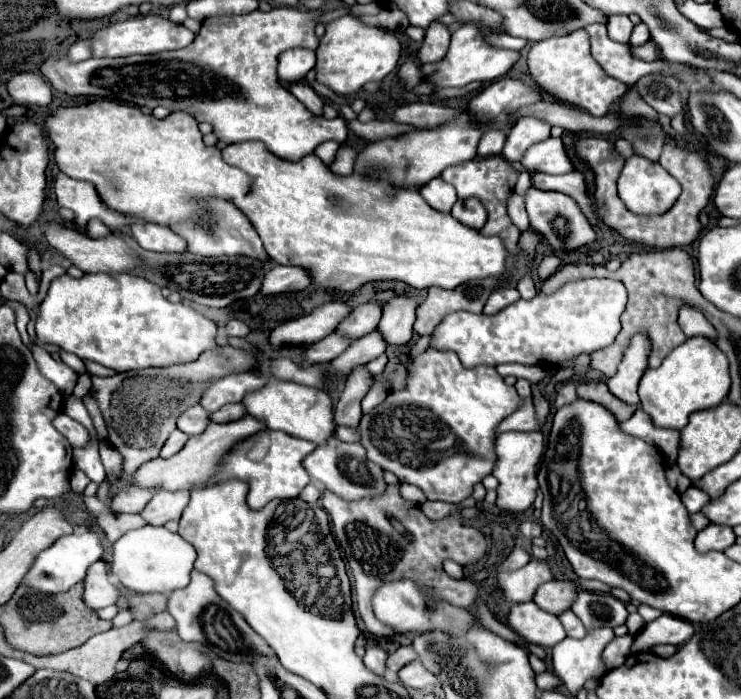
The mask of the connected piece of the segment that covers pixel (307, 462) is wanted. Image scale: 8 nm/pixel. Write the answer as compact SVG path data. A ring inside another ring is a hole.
M335 437L327 439L325 445L317 445L315 451L303 459L303 467L313 481L319 481L325 489L341 495L341 499L363 499L365 495L379 495L379 491L387 487L385 482L388 485L399 483L393 473L385 471L383 475L381 467L375 467L375 463L367 459L361 443L343 443Z

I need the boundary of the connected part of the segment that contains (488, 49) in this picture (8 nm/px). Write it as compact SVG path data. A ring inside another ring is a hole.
M465 23L453 31L449 55L439 63L421 65L421 69L425 73L425 79L433 81L437 85L437 89L441 89L441 87L465 87L467 83L473 83L473 81L495 81L495 79L503 77L517 63L519 57L521 57L519 51L489 45L485 35L481 33L481 29L477 29L471 23Z

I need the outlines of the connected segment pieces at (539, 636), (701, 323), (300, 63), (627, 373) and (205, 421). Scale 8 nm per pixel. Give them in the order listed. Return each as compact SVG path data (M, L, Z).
M533 601L513 605L507 623L519 637L545 649L551 649L565 639L565 629L557 615L541 611Z
M681 307L679 327L683 329L683 333L687 337L707 337L713 343L717 339L715 327L711 323L707 323L707 319L701 315L701 311L695 311L695 309L689 309L689 307Z
M289 49L279 57L279 81L283 85L305 81L307 73L315 67L315 51Z
M635 335L631 345L625 349L623 361L619 371L607 379L609 391L627 405L637 405L637 383L647 369L647 355L649 355L649 339L645 335Z
M197 405L189 407L187 411L183 411L177 417L177 429L187 435L197 435L197 433L205 431L207 425L209 425L209 413Z

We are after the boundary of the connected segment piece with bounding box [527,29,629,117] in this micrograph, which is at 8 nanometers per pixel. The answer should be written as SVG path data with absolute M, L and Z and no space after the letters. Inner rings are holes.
M573 31L573 35L545 39L541 43L533 43L528 53L527 64L531 79L557 101L567 103L571 107L579 107L593 117L607 115L611 105L627 93L627 85L609 77L601 65L595 63L589 45L587 31ZM533 67L533 69L531 69Z

